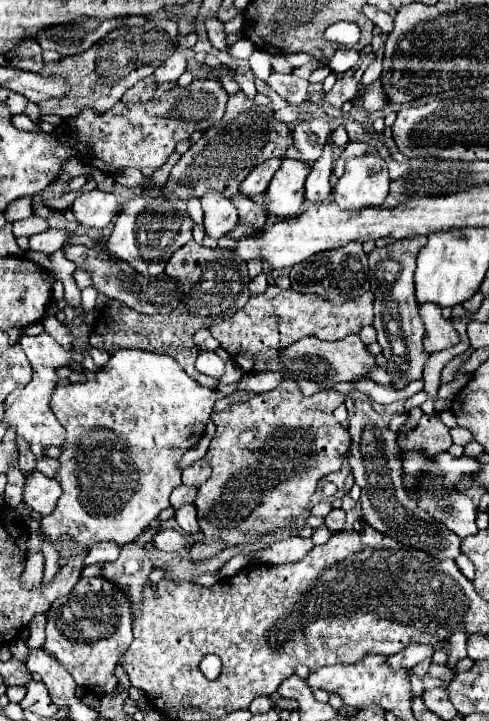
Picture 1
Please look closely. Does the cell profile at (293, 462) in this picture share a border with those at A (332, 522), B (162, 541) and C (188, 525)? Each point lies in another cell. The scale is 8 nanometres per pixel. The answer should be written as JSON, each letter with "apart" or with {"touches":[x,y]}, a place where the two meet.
{"A":"apart","B":{"touches":[201,540]},"C":{"touches":[196,517]}}

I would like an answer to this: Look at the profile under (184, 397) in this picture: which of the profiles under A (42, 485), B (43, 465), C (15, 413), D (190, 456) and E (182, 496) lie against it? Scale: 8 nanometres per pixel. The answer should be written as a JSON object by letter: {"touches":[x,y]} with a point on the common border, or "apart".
{"A":{"touches":[58,499]},"B":{"touches":[58,467]},"C":{"touches":[57,418]},"D":{"touches":[192,447]},"E":{"touches":[170,494]}}

